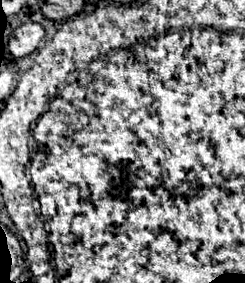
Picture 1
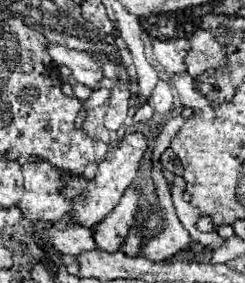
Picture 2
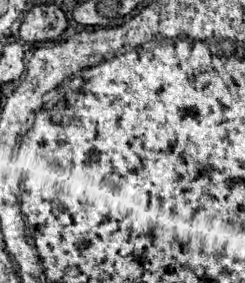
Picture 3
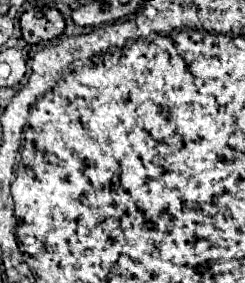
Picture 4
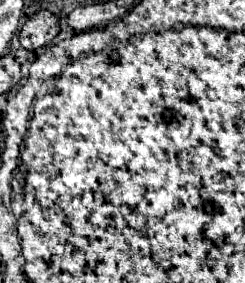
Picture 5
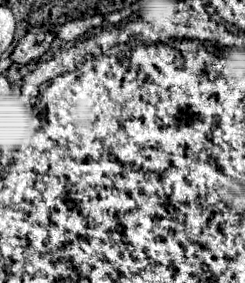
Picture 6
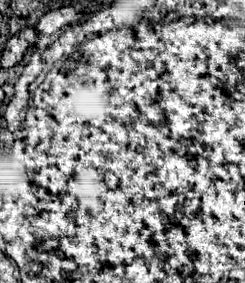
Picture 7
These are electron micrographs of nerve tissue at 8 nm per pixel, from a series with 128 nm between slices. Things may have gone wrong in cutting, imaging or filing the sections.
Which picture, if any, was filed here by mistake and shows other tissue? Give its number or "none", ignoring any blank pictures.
2

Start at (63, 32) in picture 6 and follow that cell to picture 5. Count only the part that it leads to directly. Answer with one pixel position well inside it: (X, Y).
(84, 18)

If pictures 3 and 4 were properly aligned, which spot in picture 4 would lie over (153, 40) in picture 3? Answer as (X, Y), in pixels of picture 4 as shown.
(154, 37)

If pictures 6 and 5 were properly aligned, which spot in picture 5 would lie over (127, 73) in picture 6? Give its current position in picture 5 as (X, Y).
(133, 59)

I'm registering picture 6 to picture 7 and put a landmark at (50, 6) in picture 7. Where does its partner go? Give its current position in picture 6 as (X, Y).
(61, 16)

